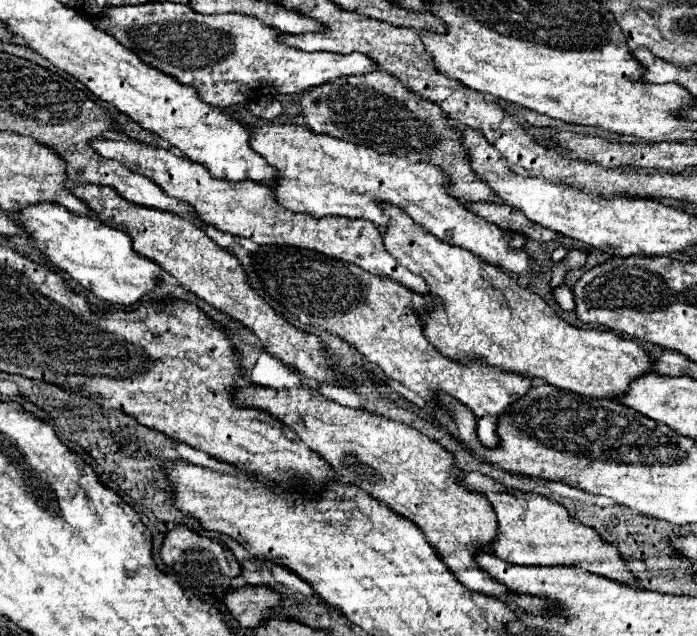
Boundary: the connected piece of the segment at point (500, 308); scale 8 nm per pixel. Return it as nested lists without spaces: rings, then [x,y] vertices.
[[[382,204],[382,206],[386,208],[386,214],[390,216],[388,230],[384,232],[384,246],[386,246],[386,250],[388,250],[402,266],[406,266],[406,268],[408,268],[410,272],[414,272],[414,274],[420,274],[420,276],[428,282],[430,292],[432,292],[436,298],[428,302],[428,310],[430,310],[430,312],[428,312],[428,314],[422,312],[422,318],[424,318],[424,334],[426,334],[426,338],[430,340],[430,344],[436,346],[436,348],[438,348],[444,356],[448,356],[450,360],[456,360],[456,362],[460,362],[460,364],[484,362],[484,364],[488,364],[488,366],[500,368],[502,372],[516,372],[516,374],[522,374],[522,376],[528,376],[528,378],[540,378],[540,380],[544,380],[544,382],[548,382],[548,384],[552,384],[552,386],[556,386],[556,388],[570,390],[570,392],[576,392],[576,394],[580,394],[580,396],[590,396],[590,398],[620,398],[620,396],[624,396],[624,394],[628,392],[630,382],[632,382],[634,378],[640,378],[640,376],[652,372],[654,360],[652,360],[650,354],[648,354],[642,346],[638,346],[634,340],[624,340],[624,338],[620,338],[618,334],[614,334],[614,332],[610,332],[610,330],[596,330],[596,328],[586,328],[586,330],[584,330],[584,328],[576,328],[576,326],[568,324],[568,322],[566,322],[560,314],[556,314],[538,294],[532,294],[530,290],[520,288],[520,286],[516,284],[516,280],[514,280],[512,276],[508,276],[506,272],[502,272],[500,268],[496,268],[496,266],[488,264],[488,262],[480,260],[478,256],[474,256],[474,254],[470,254],[470,252],[466,252],[466,250],[462,250],[462,248],[450,246],[450,244],[438,240],[436,236],[424,232],[424,230],[422,230],[418,224],[414,224],[414,220],[412,220],[410,216],[406,216],[406,212],[402,212],[400,208],[394,208],[394,206],[388,206],[388,204]]]

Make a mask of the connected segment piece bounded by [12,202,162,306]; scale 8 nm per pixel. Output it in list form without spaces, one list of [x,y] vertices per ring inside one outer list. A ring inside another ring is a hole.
[[[46,202],[12,216],[30,232],[36,248],[44,252],[54,266],[68,272],[72,280],[108,304],[132,306],[140,302],[142,296],[150,294],[160,282],[158,274],[162,268],[146,256],[134,252],[126,232],[106,226],[96,216],[78,216],[58,204]]]

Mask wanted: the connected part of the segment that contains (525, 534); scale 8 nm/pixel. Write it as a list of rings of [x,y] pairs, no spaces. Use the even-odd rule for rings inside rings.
[[[480,472],[460,474],[460,480],[466,484],[466,488],[472,488],[474,492],[484,492],[496,512],[498,536],[488,550],[498,558],[522,566],[558,566],[558,564],[580,566],[588,572],[612,578],[616,582],[638,586],[634,574],[628,570],[628,562],[620,556],[618,548],[614,544],[608,544],[602,536],[598,536],[598,530],[594,530],[592,526],[574,522],[564,506],[534,492],[520,492],[520,490],[512,492],[504,484]]]

